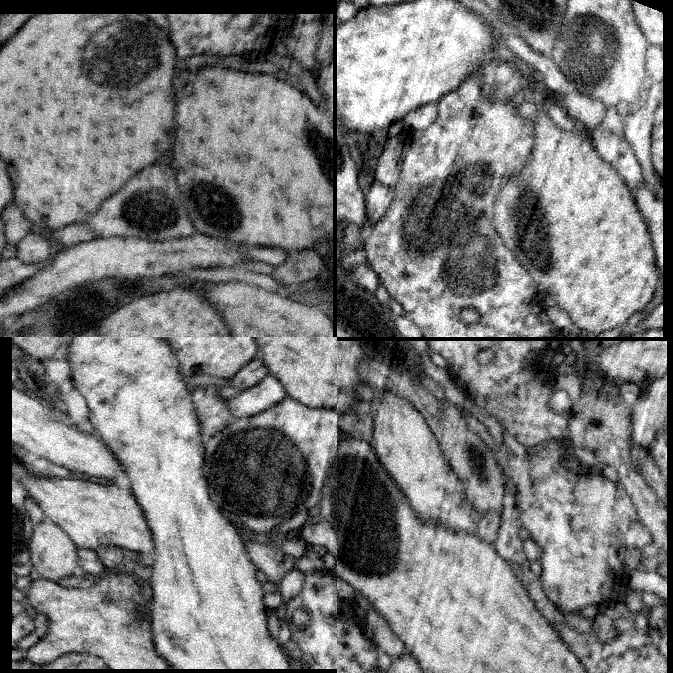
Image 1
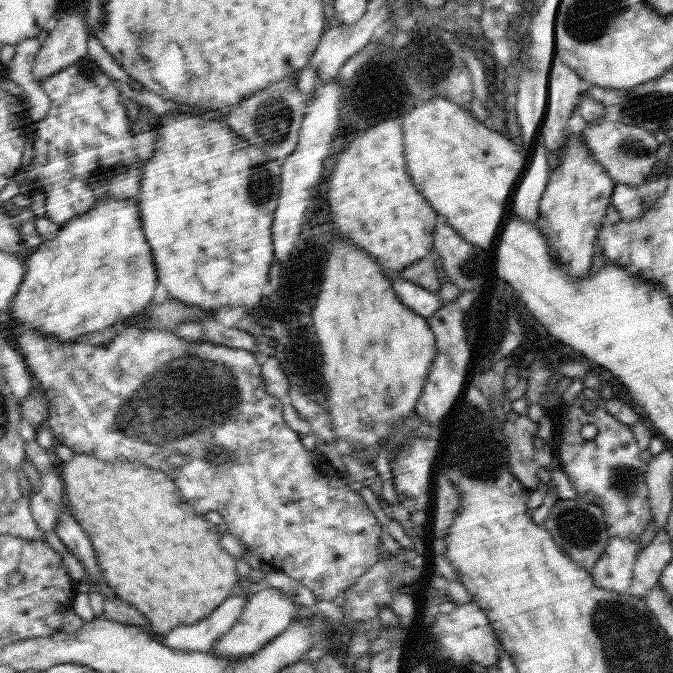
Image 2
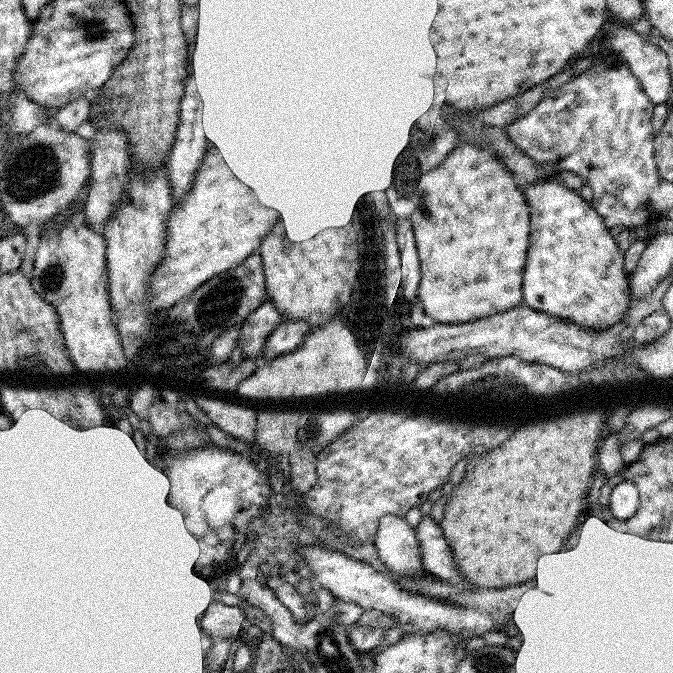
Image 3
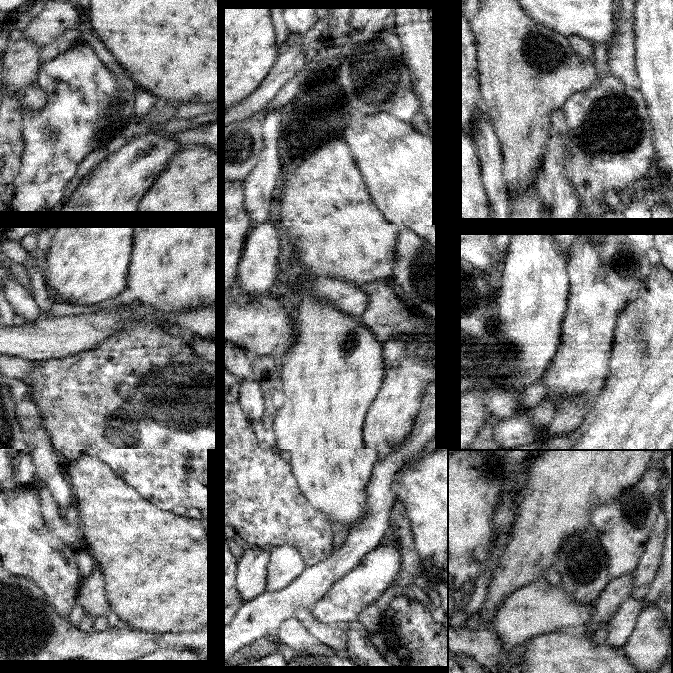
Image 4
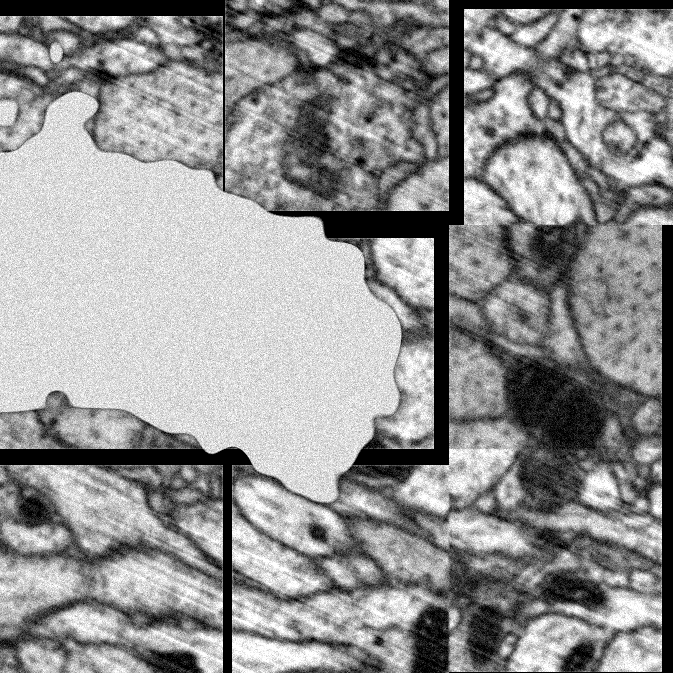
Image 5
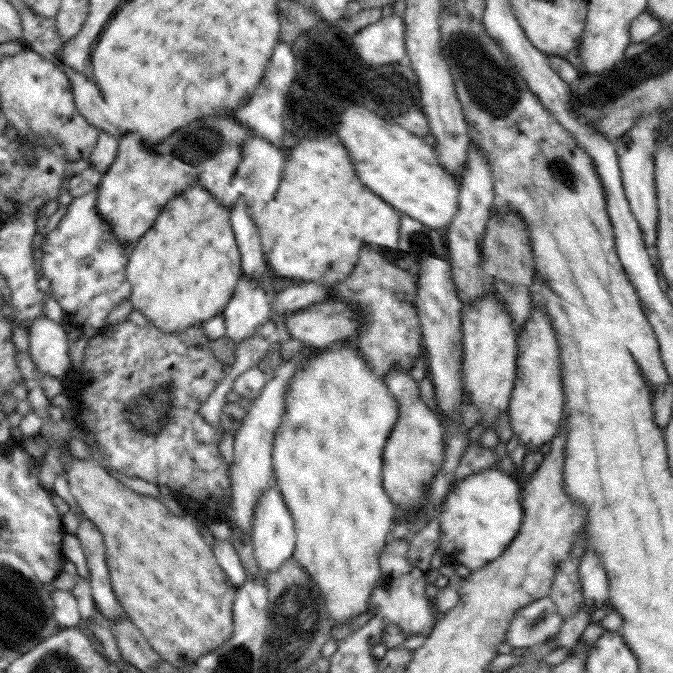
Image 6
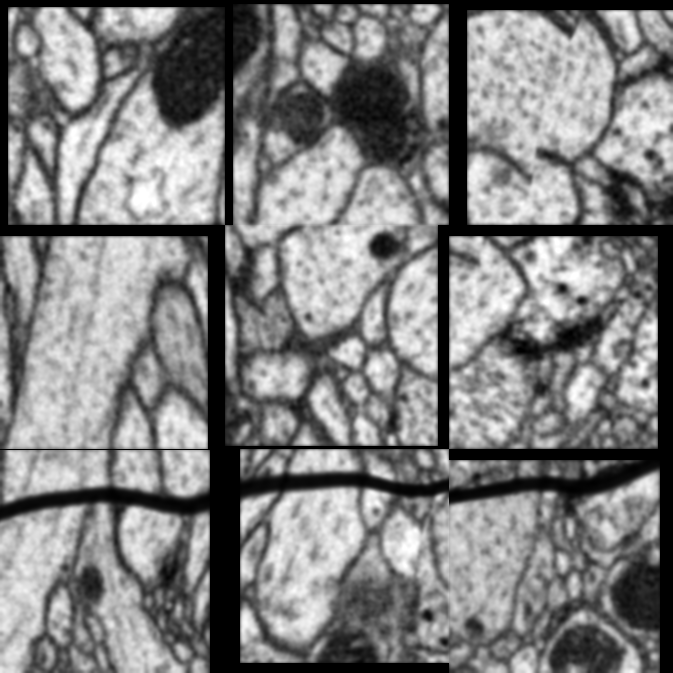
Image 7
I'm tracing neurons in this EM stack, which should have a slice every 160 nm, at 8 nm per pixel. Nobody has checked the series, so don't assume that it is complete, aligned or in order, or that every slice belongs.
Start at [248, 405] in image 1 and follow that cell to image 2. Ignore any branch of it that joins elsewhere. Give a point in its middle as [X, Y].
[416, 299]

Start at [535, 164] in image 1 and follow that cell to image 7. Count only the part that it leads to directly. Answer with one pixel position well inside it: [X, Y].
[466, 573]

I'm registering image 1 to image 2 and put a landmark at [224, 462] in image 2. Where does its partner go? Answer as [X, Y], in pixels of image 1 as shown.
[475, 280]

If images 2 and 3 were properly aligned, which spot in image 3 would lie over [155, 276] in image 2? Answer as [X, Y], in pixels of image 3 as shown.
[521, 291]

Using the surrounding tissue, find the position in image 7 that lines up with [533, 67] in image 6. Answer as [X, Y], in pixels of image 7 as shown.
[134, 72]

